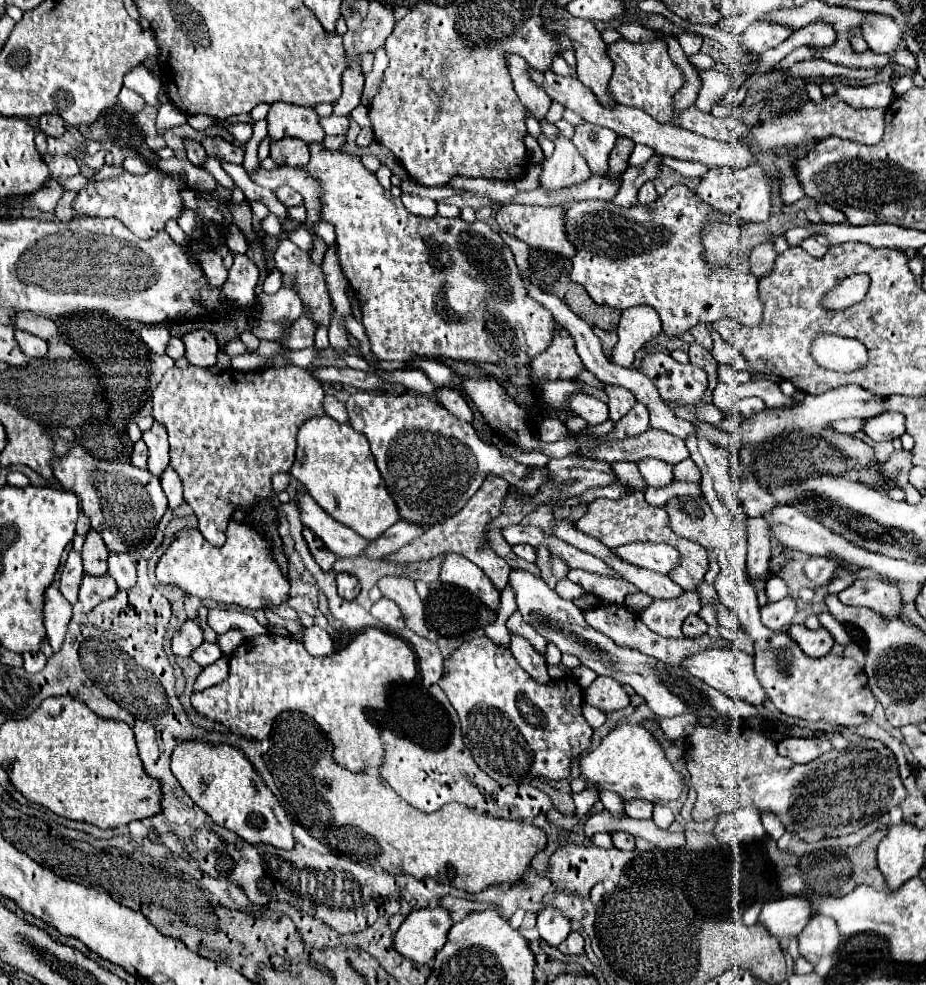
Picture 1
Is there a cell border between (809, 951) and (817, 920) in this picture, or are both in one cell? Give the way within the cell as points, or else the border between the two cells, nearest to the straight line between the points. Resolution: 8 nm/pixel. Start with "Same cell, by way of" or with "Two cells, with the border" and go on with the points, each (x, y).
Same cell, by way of (815, 936)

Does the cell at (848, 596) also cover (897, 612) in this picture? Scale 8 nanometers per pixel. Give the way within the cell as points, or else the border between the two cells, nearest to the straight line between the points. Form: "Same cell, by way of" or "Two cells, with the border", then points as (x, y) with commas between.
Same cell, by way of (873, 601)

